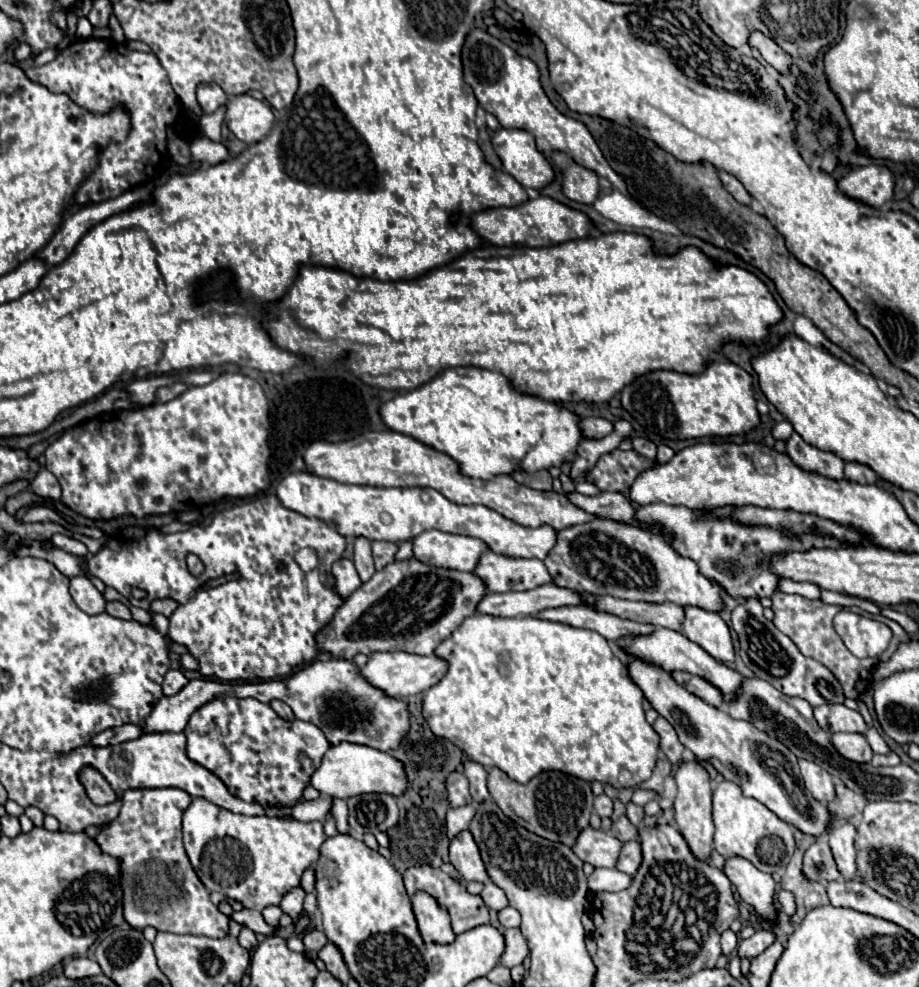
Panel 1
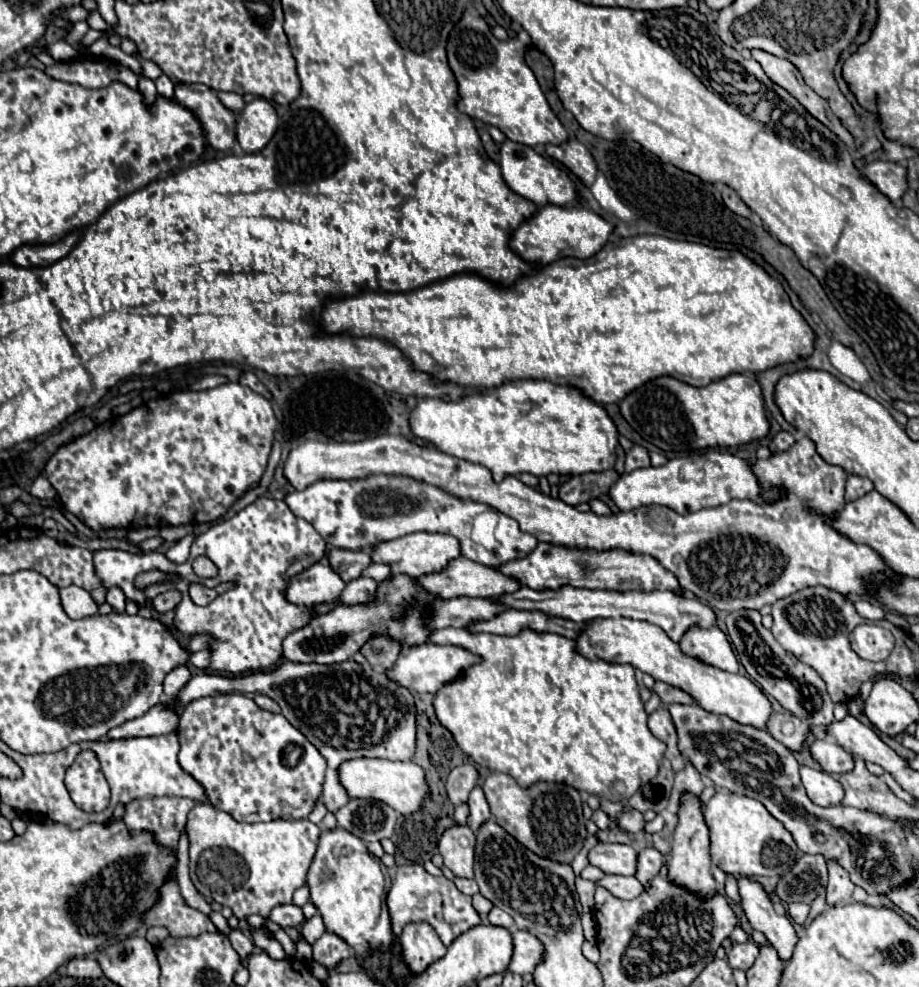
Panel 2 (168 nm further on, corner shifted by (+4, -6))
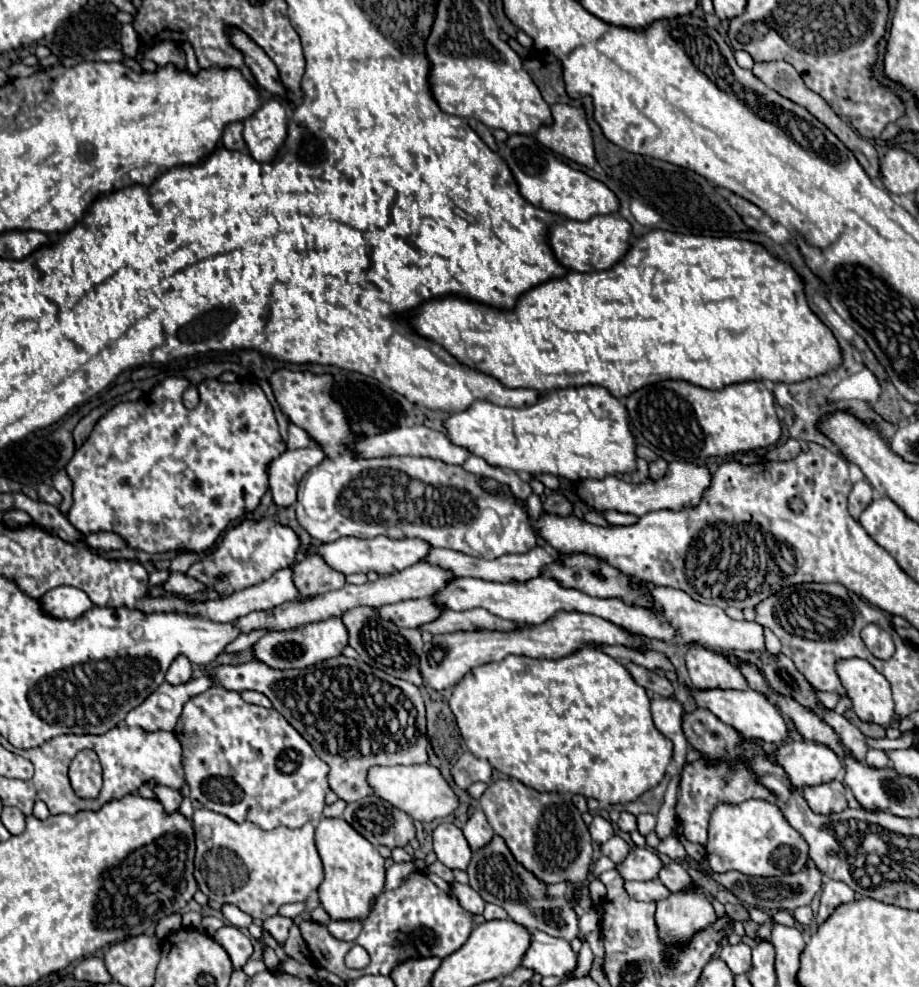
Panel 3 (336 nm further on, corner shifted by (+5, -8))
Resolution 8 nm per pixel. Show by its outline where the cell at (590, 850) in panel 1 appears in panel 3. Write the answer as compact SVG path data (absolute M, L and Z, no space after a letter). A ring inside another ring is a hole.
M631 848L629 856L617 870L625 880L657 880L663 862L647 848Z

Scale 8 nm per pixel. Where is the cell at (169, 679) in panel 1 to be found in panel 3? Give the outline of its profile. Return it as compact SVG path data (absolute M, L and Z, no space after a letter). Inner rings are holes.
M177 656L167 670L167 682L169 684L185 684L191 678L191 662L185 656Z

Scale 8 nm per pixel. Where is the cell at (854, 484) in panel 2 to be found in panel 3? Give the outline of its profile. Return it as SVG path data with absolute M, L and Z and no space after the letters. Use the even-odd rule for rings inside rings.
M861 480L861 482L855 482L853 484L853 490L849 494L849 512L855 520L859 520L861 512L873 502L875 494L873 494L873 488L869 486L869 482Z

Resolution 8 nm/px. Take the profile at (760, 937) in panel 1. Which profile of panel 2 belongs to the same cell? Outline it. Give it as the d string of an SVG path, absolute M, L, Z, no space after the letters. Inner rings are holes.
M748 940L748 942L744 942L744 944L734 944L734 946L728 950L726 958L728 958L728 964L730 964L732 968L748 970L748 968L756 962L756 958L758 958L758 944L752 942L752 940Z

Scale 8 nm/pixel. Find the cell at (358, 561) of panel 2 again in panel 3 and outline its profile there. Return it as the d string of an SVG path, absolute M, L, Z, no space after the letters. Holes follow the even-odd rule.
M317 554L293 564L291 570L295 572L295 586L299 588L299 596L325 594L331 590L339 590L345 584L345 576L329 568Z

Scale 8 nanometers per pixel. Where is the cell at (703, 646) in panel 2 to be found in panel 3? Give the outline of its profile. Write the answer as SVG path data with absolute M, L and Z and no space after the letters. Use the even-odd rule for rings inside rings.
M691 646L687 650L685 660L687 660L687 670L689 670L689 676L695 688L747 690L747 682L743 674L739 672L739 668L715 650Z

